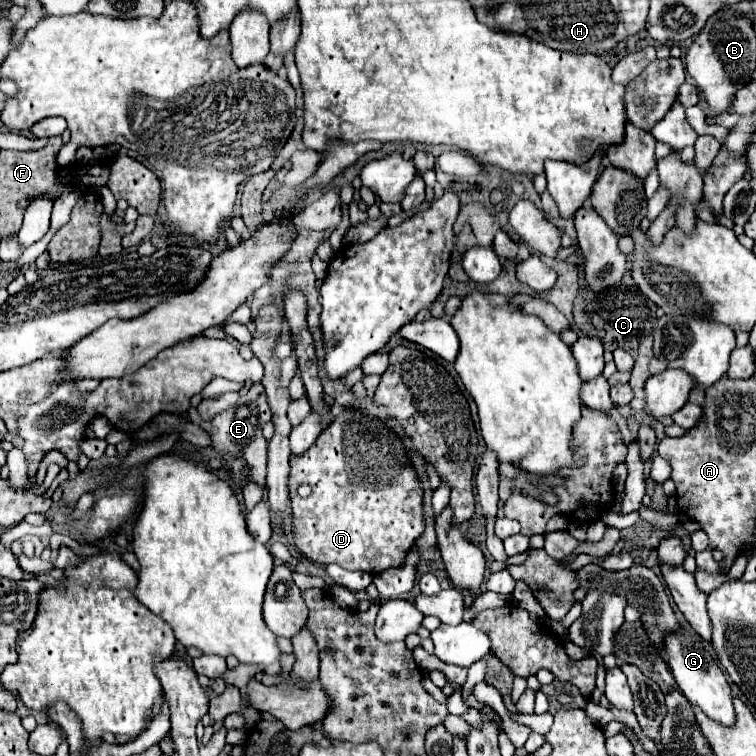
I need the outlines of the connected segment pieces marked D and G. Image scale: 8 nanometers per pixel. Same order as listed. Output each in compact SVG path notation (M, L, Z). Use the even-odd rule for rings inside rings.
M346 408L342 410L332 422L330 422L330 428L324 428L322 434L318 436L318 440L306 450L306 454L302 456L292 456L290 454L290 480L288 480L288 488L290 488L290 500L292 500L292 540L296 544L296 548L306 556L310 558L312 562L318 562L318 564L338 564L346 570L362 570L362 572L368 572L368 574L378 574L378 572L386 572L390 568L400 568L404 558L406 558L406 552L408 548L414 546L416 538L422 536L426 524L424 524L424 514L422 514L422 496L424 496L424 490L422 490L422 482L410 462L410 454L406 450L406 446L402 444L402 440L386 428L384 422L380 422L378 418L374 416L368 416L364 414L362 410L354 410L354 408ZM300 484L310 484L312 486L312 494L308 498L300 498L298 496L298 486Z
M680 626L678 632L664 636L664 652L668 668L676 680L678 690L686 696L690 704L698 704L712 720L720 722L722 726L732 726L736 722L734 706L732 706L732 690L726 680L726 674L716 664L712 644L704 642L692 628Z

